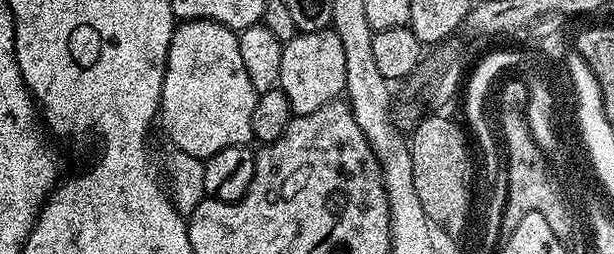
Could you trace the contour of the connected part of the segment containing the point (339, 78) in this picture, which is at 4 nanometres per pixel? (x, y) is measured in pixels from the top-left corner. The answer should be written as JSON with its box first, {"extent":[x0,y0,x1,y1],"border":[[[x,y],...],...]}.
{"extent":[277,27,345,115],"border":[[[327,27],[311,33],[298,33],[290,41],[283,44],[277,88],[284,91],[290,104],[291,114],[308,115],[319,109],[324,103],[335,100],[345,90],[345,87],[344,46],[340,44],[340,35],[336,35],[333,28]]]}

